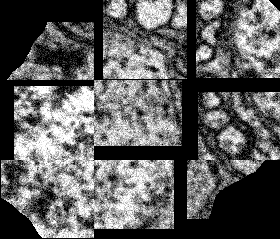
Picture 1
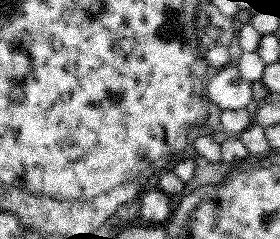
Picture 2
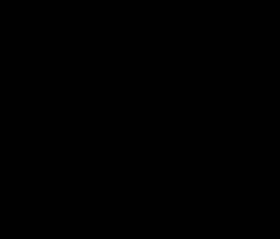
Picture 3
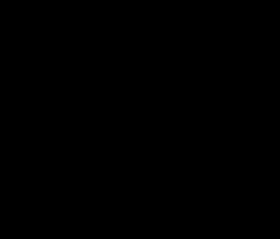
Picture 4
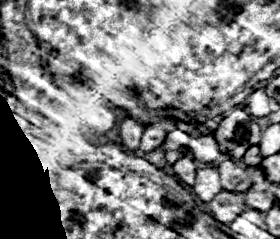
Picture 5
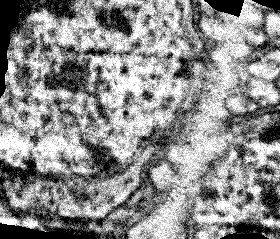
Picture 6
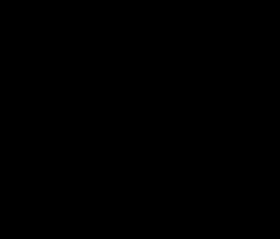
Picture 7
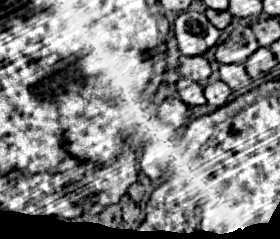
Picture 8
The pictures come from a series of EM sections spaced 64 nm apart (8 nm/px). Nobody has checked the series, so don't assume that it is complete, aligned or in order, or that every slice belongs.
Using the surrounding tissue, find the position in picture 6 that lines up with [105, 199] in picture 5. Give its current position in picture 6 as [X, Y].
[237, 194]

